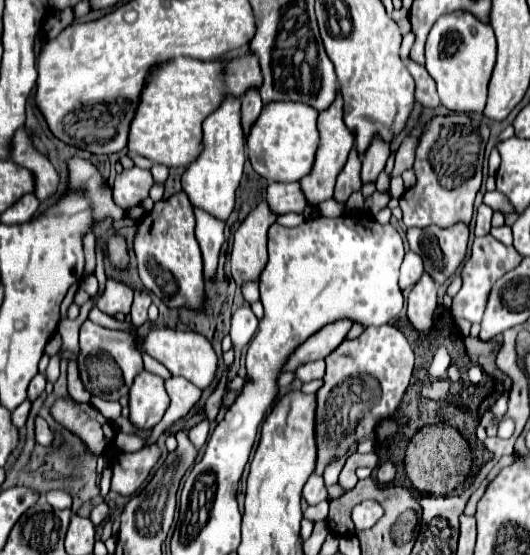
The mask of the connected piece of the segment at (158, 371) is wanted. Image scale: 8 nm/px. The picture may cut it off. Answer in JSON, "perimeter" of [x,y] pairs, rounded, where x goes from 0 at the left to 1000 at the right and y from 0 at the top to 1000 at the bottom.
{"perimeter":[[[270,640],[270,650],[274,650],[274,665],[277,665],[281,672],[292,672],[292,676],[300,676],[300,679],[308,679],[308,683],[323,679],[323,672],[319,672],[304,654],[296,654],[292,647],[281,647],[281,640]]]}

